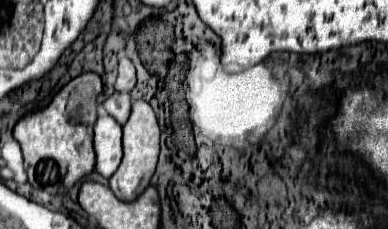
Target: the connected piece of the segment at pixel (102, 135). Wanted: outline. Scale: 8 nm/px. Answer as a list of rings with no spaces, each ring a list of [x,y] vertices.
[[[110,114],[98,116],[94,124],[96,170],[110,178],[122,162],[122,126]]]

